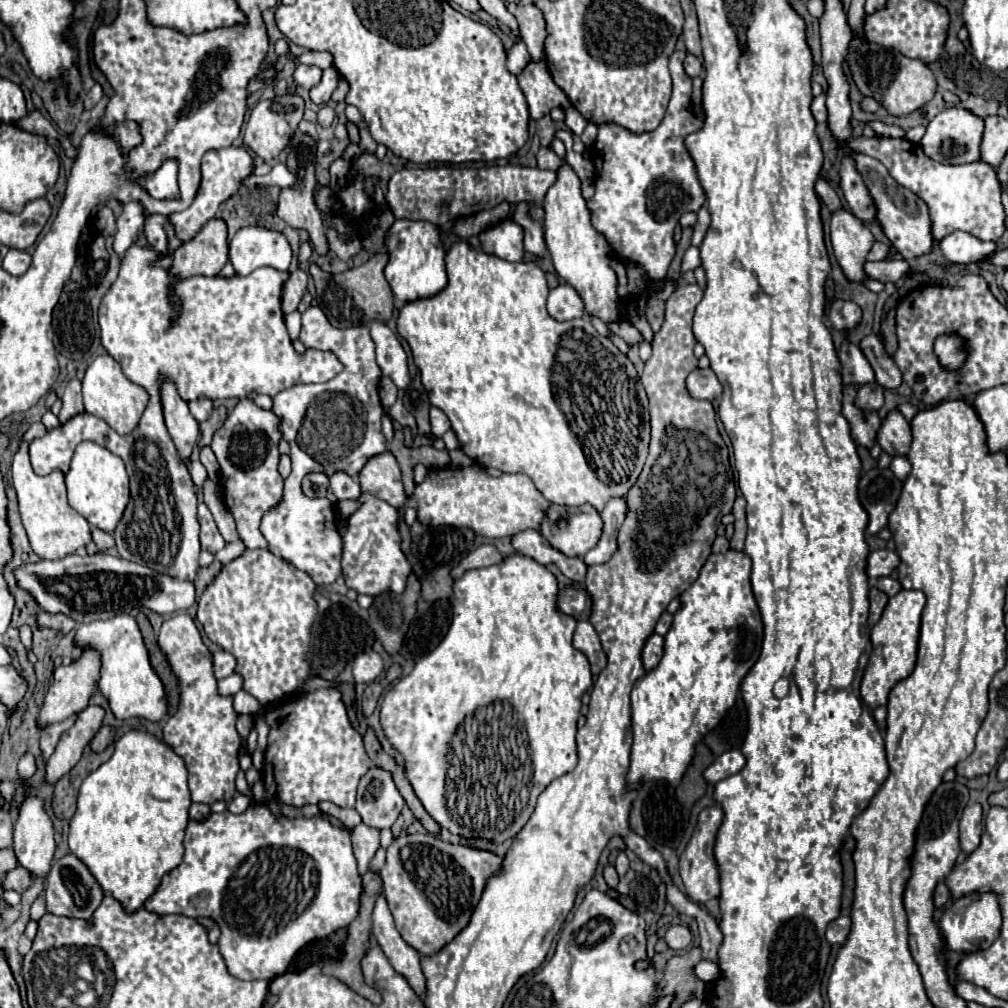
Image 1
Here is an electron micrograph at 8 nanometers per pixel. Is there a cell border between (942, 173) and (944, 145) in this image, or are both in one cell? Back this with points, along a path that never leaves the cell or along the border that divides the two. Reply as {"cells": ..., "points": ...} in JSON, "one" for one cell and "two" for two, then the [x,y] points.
{"cells":"two","points":[[920,143],[921,149],[928,158],[942,164],[960,165],[977,162],[981,159]]}

